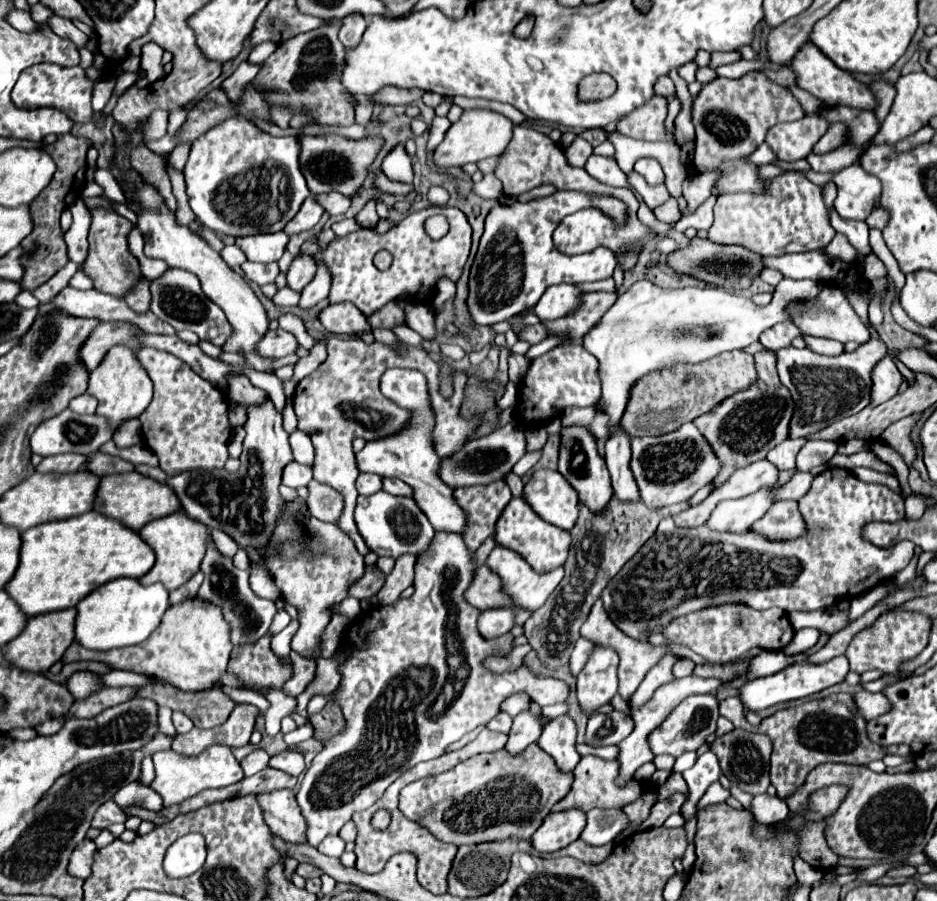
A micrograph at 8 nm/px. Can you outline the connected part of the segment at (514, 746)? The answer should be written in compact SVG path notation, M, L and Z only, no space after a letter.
M532 703L530 711L514 717L514 725L508 733L508 743L506 743L508 753L518 755L518 753L522 753L522 749L526 749L534 741L538 741L542 729L540 729L540 721L536 721L536 717L540 717L540 707L536 703Z

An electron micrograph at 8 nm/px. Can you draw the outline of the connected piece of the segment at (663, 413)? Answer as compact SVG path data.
M726 351L710 361L698 365L686 365L680 369L660 369L658 373L648 373L632 389L632 399L628 401L626 413L620 421L622 429L630 437L644 435L664 435L676 431L682 423L692 421L700 413L708 413L724 397L746 389L756 379L754 359L744 351Z

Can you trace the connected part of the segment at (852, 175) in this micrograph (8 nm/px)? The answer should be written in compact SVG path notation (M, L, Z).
M850 165L848 169L836 174L816 173L810 169L803 175L814 184L836 183L838 197L834 207L842 219L864 221L880 201L880 181L870 173L864 173L860 165Z

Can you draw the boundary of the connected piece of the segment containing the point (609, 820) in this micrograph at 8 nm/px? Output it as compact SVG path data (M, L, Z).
M592 809L586 813L586 817L588 821L580 839L588 841L588 845L606 845L614 841L614 837L626 825L626 817L620 809Z

